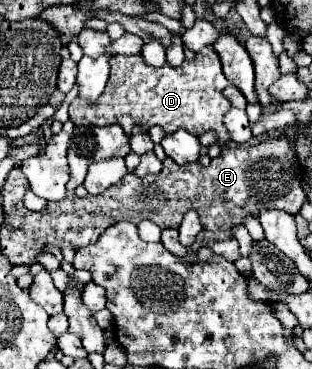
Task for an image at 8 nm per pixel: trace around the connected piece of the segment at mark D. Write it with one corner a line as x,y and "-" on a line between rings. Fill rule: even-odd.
202,49
196,53
192,61
184,59
184,63
174,69
170,63
162,67
150,67
144,63
142,55
118,55
110,59
110,79
108,85
98,97
98,101
82,101
76,97
70,103
70,119
74,125
122,125
126,135
132,133
134,123
142,123
144,127
160,125
168,135
178,129
186,129
188,133
200,137
206,131
216,131
220,145
230,143
228,131
222,123
224,113
230,109
230,101
222,95
228,87
228,79
222,73
222,63
218,53
210,49

